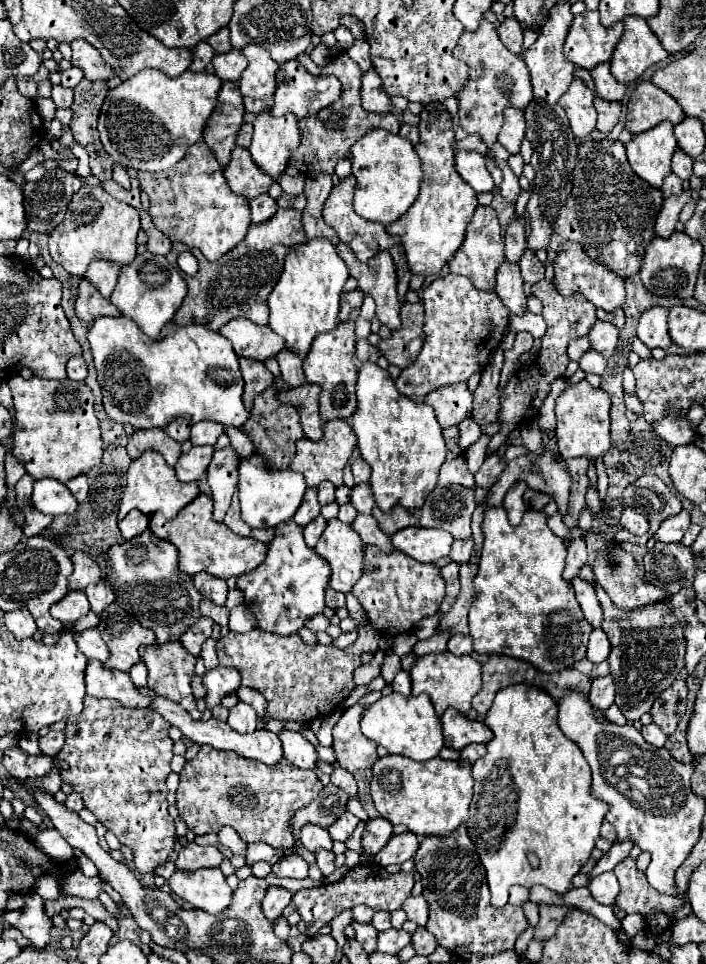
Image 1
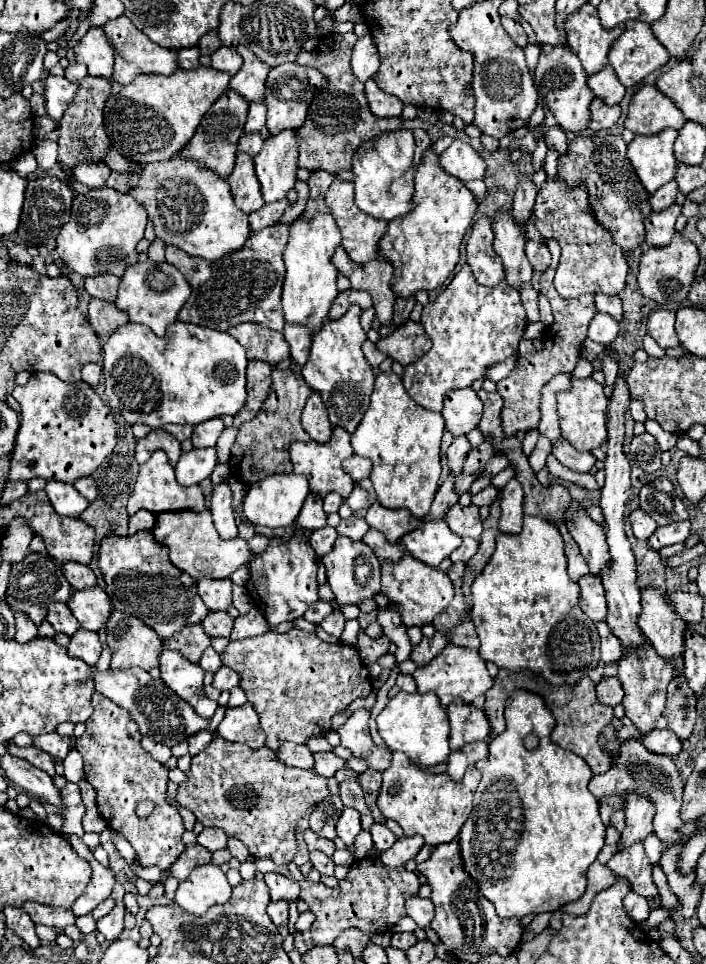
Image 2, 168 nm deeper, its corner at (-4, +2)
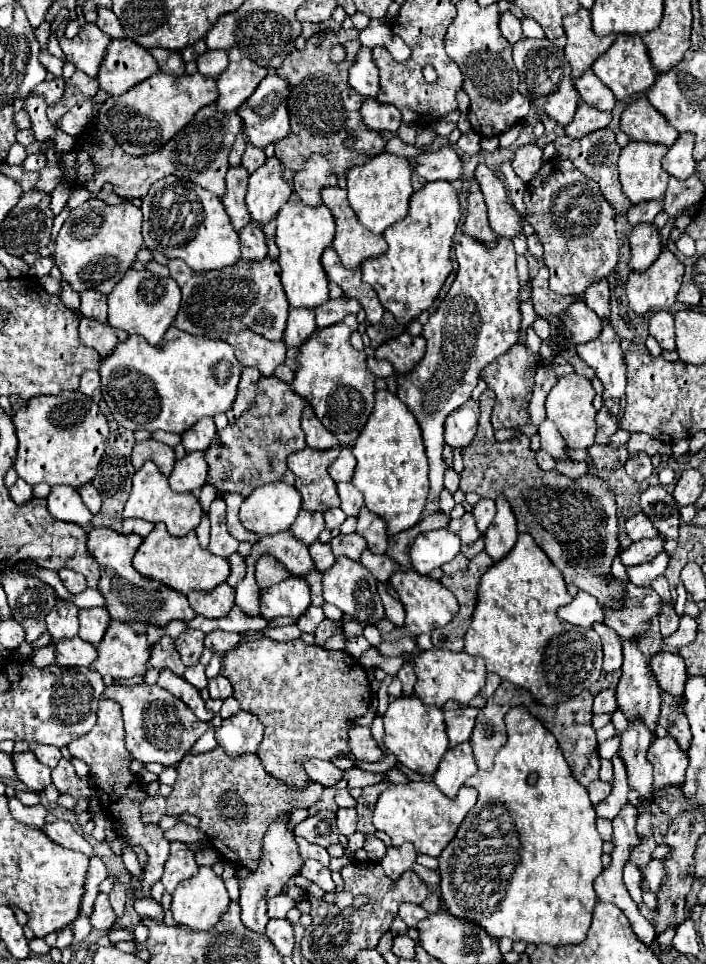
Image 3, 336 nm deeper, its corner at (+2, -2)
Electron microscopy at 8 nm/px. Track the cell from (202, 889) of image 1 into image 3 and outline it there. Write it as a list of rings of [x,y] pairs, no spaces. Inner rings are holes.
[[[200,867],[194,877],[182,881],[182,885],[178,885],[178,889],[172,893],[172,915],[180,925],[186,925],[194,931],[208,931],[226,913],[228,903],[230,897],[226,893],[224,881],[210,867]]]

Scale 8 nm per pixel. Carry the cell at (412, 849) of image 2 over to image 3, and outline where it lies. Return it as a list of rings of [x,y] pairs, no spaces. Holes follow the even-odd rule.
[[[404,843],[404,845],[400,845],[400,847],[390,847],[390,849],[386,851],[384,859],[380,861],[380,865],[384,867],[386,875],[396,881],[404,871],[412,869],[414,861],[416,861],[414,845]]]

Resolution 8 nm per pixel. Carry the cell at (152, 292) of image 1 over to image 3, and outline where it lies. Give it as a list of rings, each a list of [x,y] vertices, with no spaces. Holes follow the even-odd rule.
[[[130,269],[108,295],[108,325],[128,335],[142,335],[150,345],[158,345],[180,309],[180,289],[170,277],[156,277],[150,271]]]

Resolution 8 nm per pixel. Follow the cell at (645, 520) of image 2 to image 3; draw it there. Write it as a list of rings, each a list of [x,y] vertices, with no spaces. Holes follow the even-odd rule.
[[[636,513],[626,521],[626,533],[632,541],[640,541],[640,539],[656,537],[658,529],[652,525],[652,521],[644,513]]]

